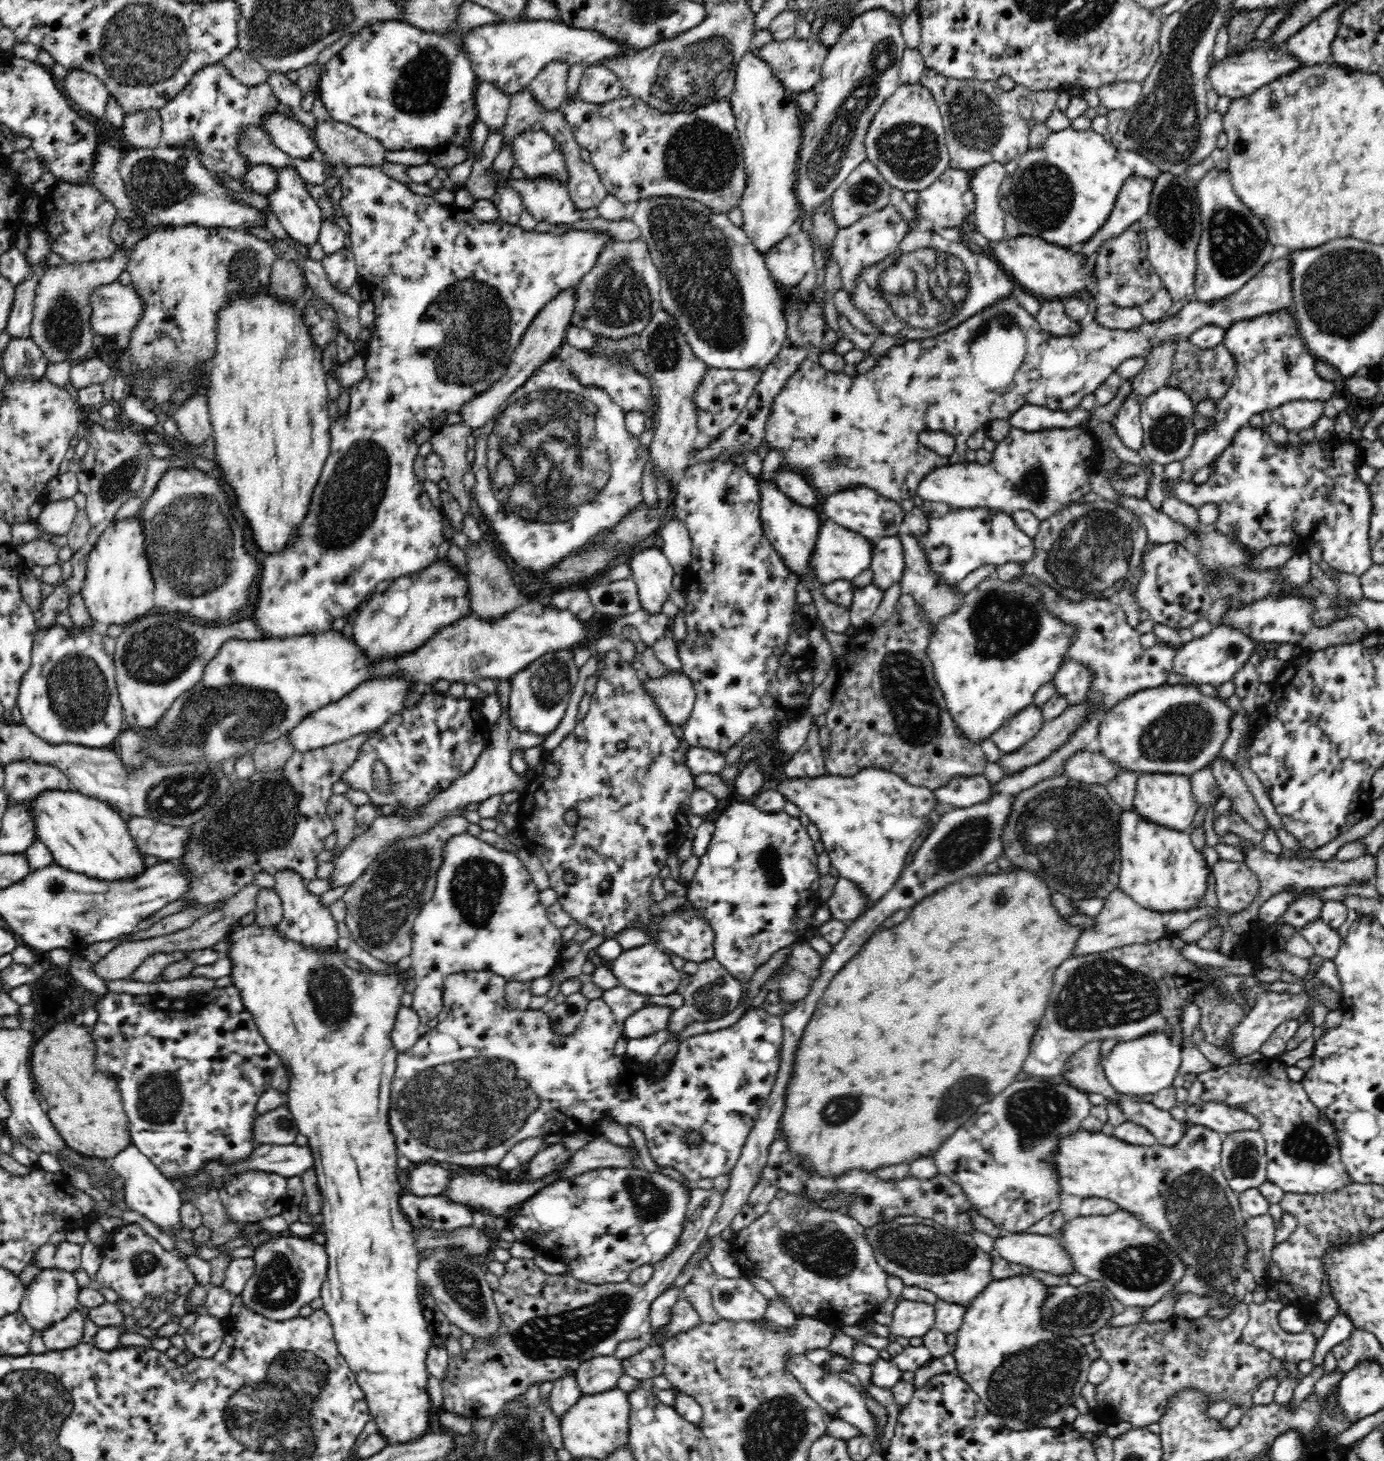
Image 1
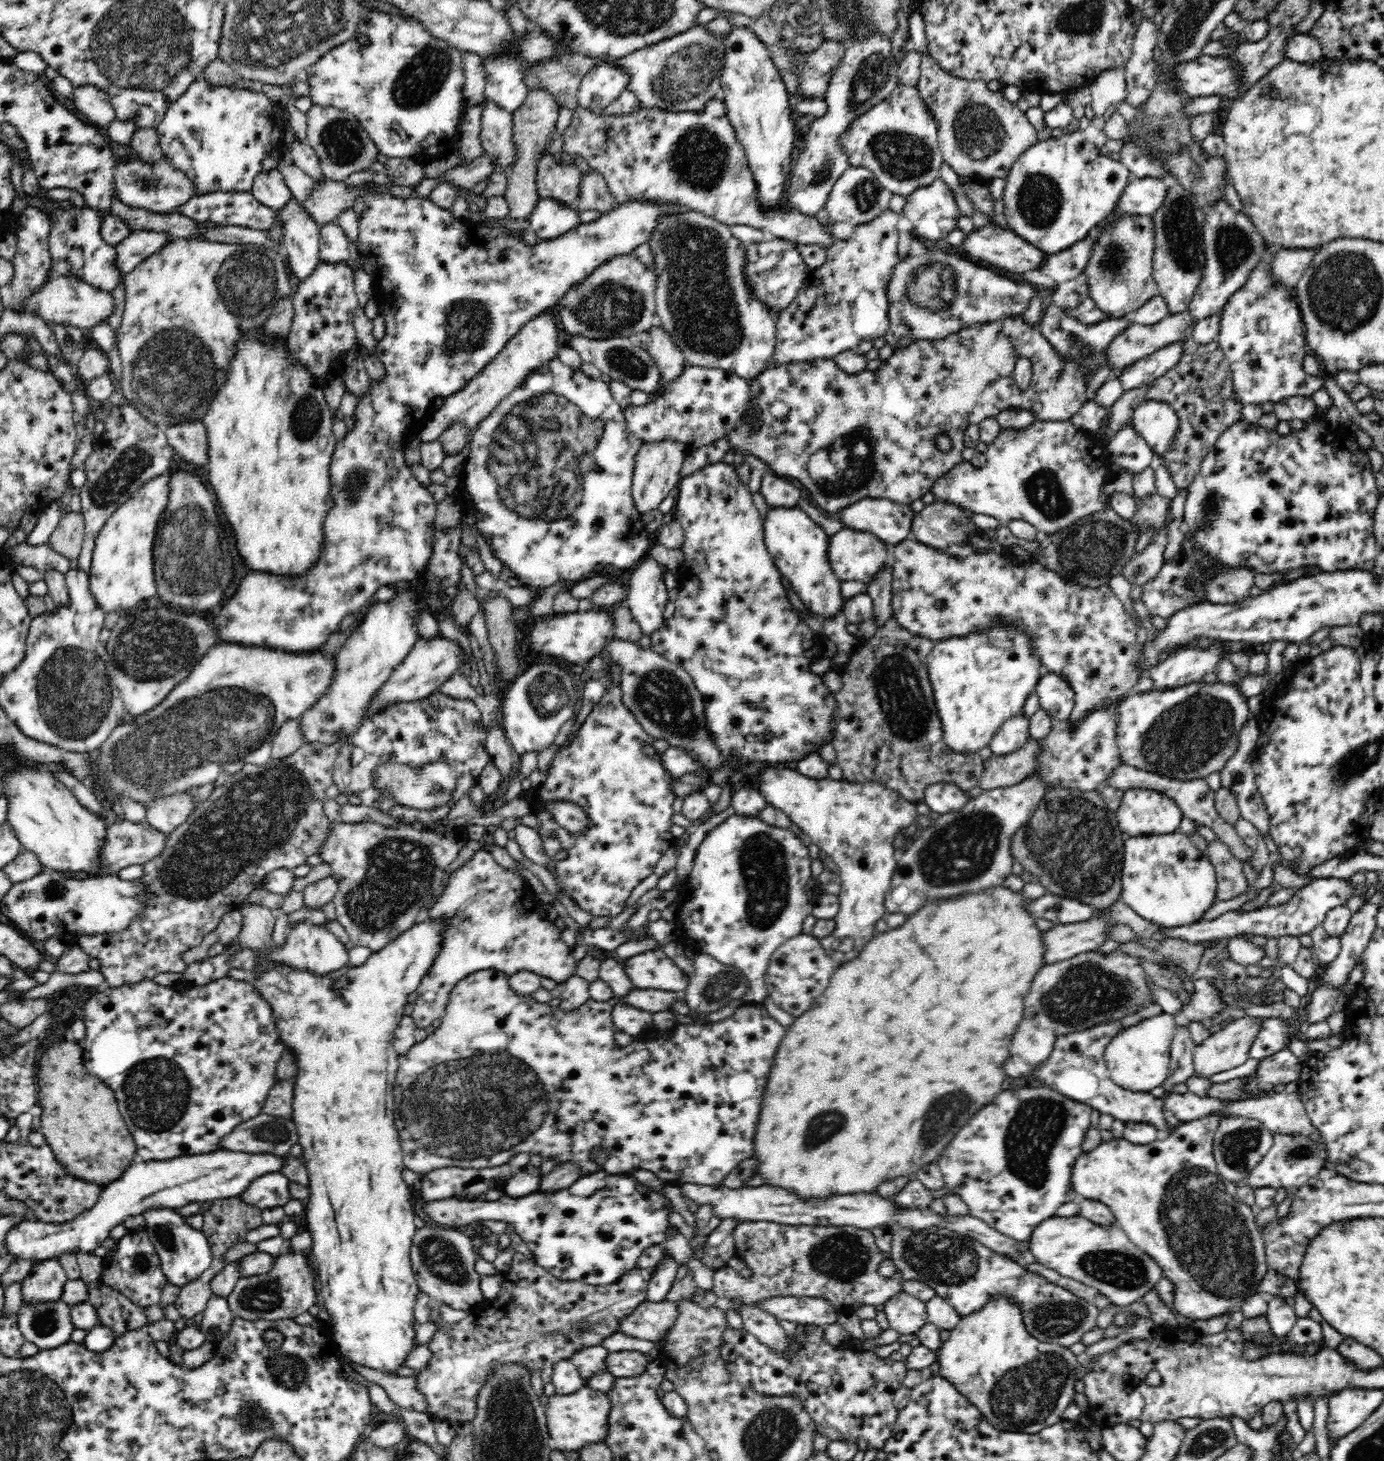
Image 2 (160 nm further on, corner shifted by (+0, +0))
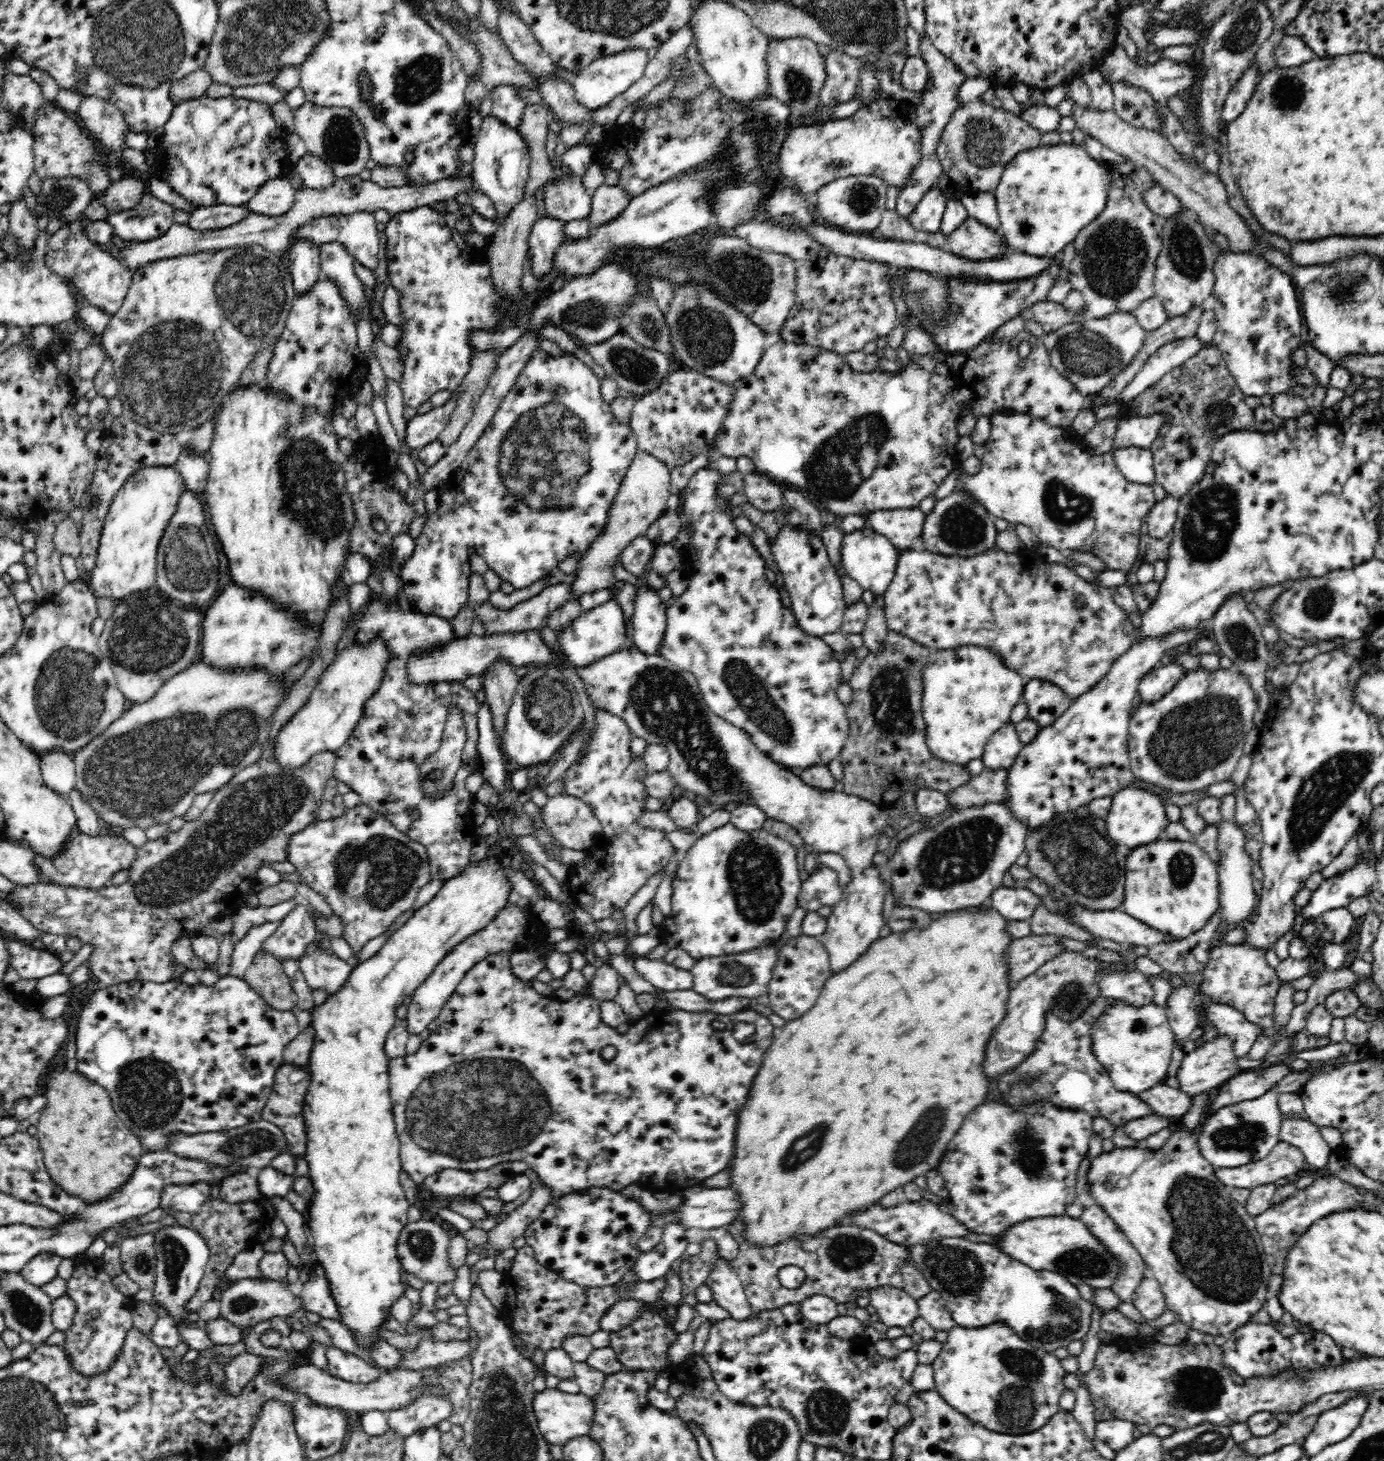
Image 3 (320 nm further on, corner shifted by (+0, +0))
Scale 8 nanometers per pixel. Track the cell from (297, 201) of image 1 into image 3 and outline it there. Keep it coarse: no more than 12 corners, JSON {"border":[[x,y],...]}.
{"border":[[296,241],[286,267],[294,294],[313,290],[322,278],[320,247]]}

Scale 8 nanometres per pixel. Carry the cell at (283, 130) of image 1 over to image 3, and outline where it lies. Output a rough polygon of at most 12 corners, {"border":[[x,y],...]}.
{"border":[[307,153],[293,165],[303,184],[327,189],[338,179],[332,167]]}

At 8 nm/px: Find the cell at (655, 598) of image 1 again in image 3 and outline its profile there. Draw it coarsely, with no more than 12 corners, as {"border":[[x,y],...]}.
{"border":[[654,589],[634,604],[632,646],[659,654],[667,606]]}

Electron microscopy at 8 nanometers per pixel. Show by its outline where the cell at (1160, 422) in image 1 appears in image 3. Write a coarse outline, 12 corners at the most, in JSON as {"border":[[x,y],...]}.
{"border":[[1162,415],[1122,418],[1114,449],[1149,449],[1164,424]]}

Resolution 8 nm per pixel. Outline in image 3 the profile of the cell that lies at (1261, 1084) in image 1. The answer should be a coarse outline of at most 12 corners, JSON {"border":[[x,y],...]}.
{"border":[[1280,1142],[1262,1160],[1215,1168],[1224,1186],[1257,1188],[1309,1172],[1300,1149]]}

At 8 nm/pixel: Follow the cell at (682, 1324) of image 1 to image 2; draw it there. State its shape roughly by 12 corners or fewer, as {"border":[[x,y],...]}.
{"border":[[646,1299],[616,1332],[661,1342],[677,1320],[673,1302]]}

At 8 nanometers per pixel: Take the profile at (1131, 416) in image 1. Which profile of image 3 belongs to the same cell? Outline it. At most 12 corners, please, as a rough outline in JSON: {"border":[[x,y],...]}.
{"border":[[1147,448],[1114,449],[1130,482],[1152,485],[1155,464]]}

